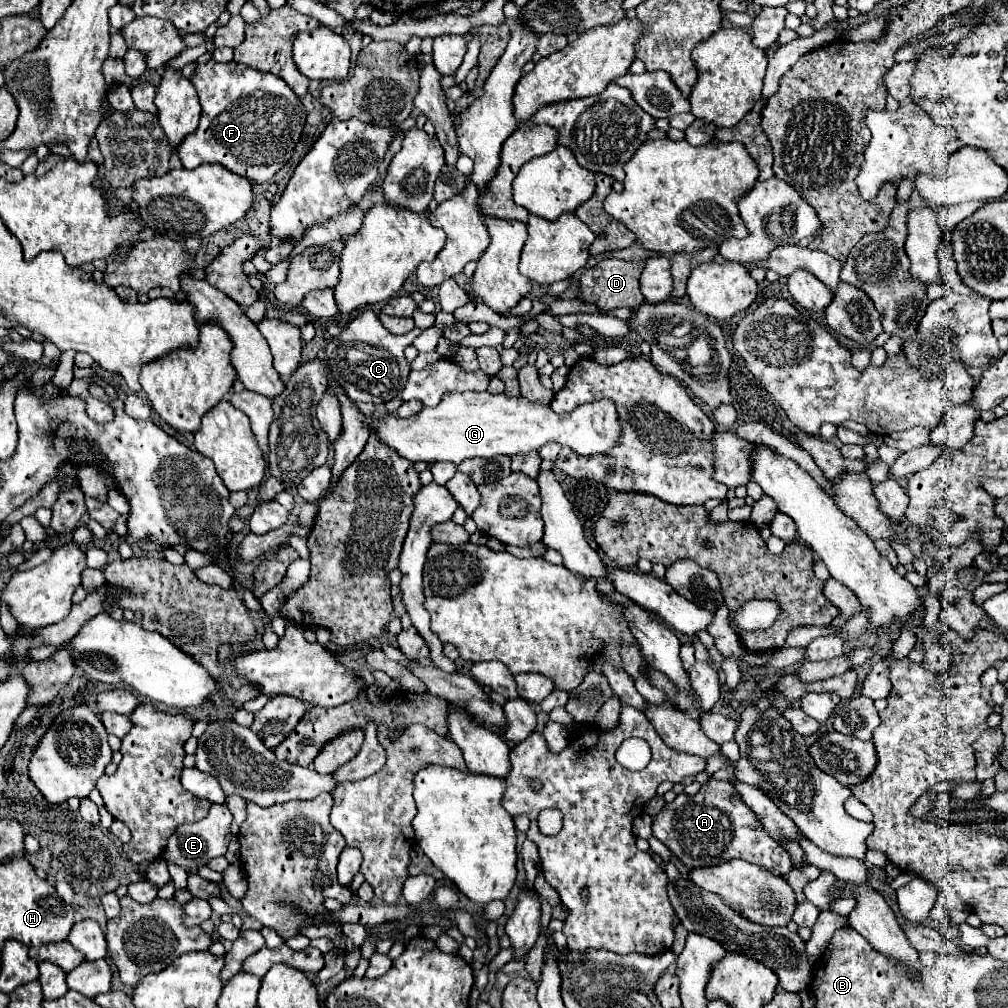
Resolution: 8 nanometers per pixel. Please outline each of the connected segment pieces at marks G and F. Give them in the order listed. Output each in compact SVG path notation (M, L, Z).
M464 391L446 393L436 407L424 407L420 413L400 419L394 415L370 415L366 419L368 429L376 429L380 441L396 449L408 461L450 461L454 465L472 457L494 455L518 455L538 451L548 441L556 441L562 447L570 447L582 457L604 455L618 445L620 419L612 399L600 399L578 405L568 415L558 415L550 405L528 401L524 397L506 397L504 393L492 395L488 391Z
M212 59L206 65L198 65L190 81L198 91L202 117L198 129L184 137L184 141L176 147L182 165L186 169L196 169L204 163L216 163L224 165L228 171L240 177L248 177L252 183L270 181L288 163L306 123L306 109L302 107L296 93L292 93L292 89L288 89L288 85L280 77L272 73L262 73L252 67L244 67L234 61L218 63Z

